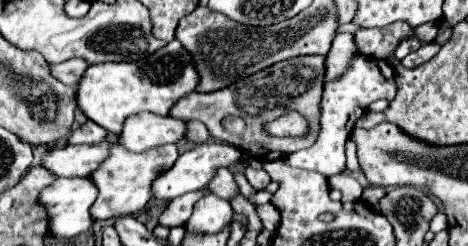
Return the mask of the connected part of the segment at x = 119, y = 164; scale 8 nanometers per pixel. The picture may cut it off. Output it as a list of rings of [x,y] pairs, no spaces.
[[[175,144],[159,146],[141,154],[129,152],[123,146],[113,146],[109,158],[106,158],[89,177],[99,188],[99,198],[91,208],[91,214],[95,220],[105,220],[111,216],[123,216],[123,214],[135,214],[145,208],[145,204],[153,198],[151,196],[151,184],[153,180],[167,172],[175,160],[179,158],[179,150]]]

